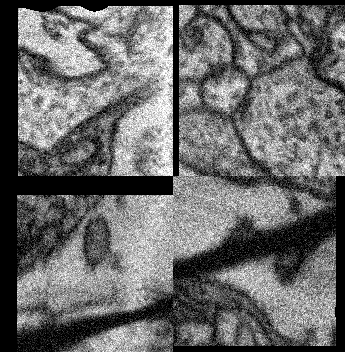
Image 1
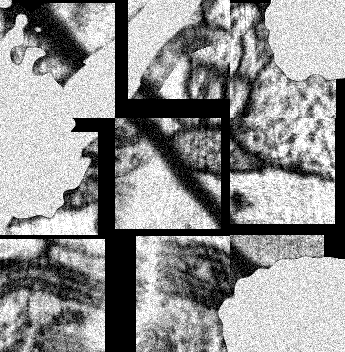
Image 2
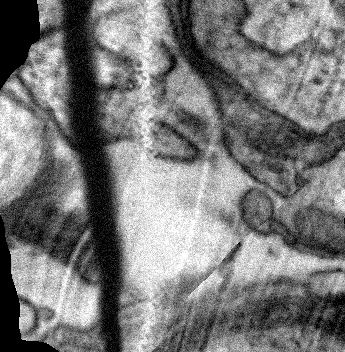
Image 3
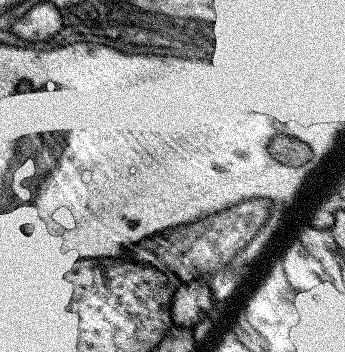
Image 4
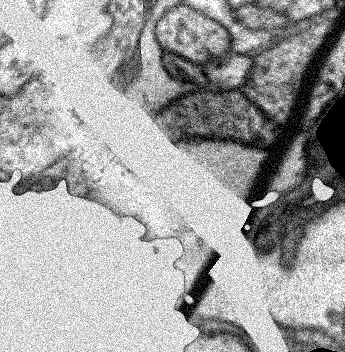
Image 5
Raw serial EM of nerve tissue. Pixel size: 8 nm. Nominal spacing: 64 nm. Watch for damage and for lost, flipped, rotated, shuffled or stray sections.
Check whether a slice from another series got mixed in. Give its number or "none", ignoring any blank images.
none

